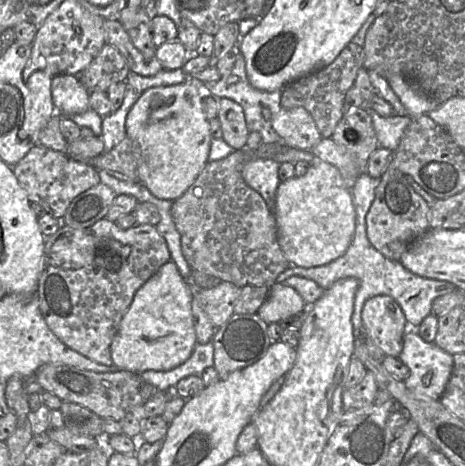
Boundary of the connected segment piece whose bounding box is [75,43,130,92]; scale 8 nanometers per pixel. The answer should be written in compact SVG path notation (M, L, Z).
M105 43L89 66L75 76L89 92L106 92L111 85L125 82L129 72L123 55L114 46Z

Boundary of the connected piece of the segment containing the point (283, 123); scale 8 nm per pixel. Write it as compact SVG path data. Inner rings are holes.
M281 107L272 127L286 146L300 150L311 150L322 139L312 115L303 107Z

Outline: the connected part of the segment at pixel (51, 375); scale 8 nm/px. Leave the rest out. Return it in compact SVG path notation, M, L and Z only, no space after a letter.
M47 363L36 370L33 379L43 391L56 395L62 401L80 404L102 419L120 422L133 407L145 402L141 395L144 381L139 374L129 371L96 373L62 363Z

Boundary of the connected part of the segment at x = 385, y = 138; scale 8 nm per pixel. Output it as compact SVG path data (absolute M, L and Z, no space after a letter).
M365 100L361 107L366 110L372 118L379 147L395 152L412 118L410 116L397 115L382 117L373 109L366 107Z

